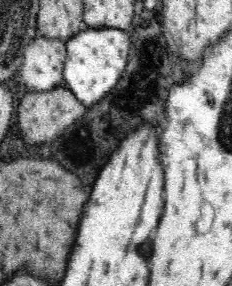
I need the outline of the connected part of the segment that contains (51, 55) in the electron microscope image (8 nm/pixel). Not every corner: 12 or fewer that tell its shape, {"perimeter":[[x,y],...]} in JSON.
{"perimeter":[[39,34],[18,72],[28,90],[64,82],[66,42]]}

